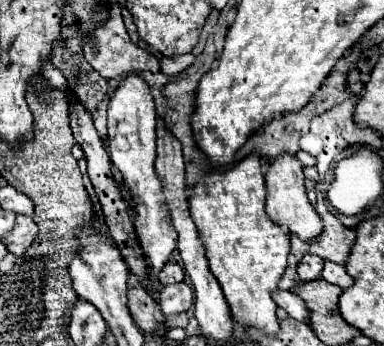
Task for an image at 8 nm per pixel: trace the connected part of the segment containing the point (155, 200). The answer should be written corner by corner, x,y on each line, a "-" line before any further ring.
126,75
120,85
116,87
110,103
108,103
108,153
112,165
122,173
124,183
130,187
134,201
136,201
136,219
134,227
138,231
138,239
142,249
146,251
146,261
150,263
150,279
156,289
162,285
158,283
156,275
176,249
178,235
170,223
168,209
164,205
164,193
160,179
154,169
156,161
156,107
150,93
148,83
142,75

